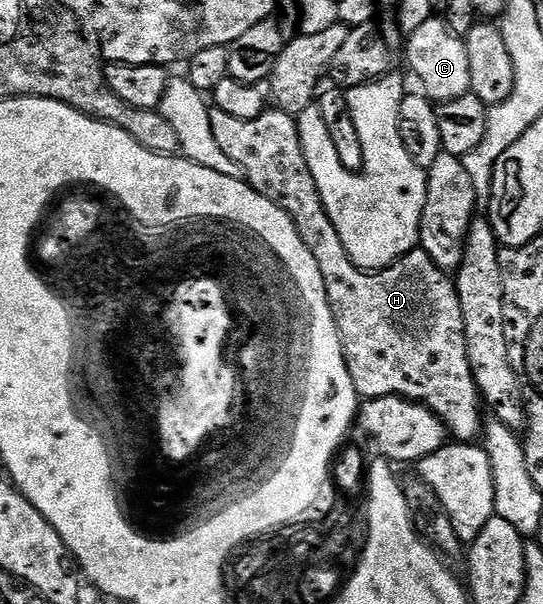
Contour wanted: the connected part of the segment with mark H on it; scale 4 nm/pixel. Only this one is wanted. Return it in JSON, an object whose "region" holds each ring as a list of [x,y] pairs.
{"region":[[[268,109],[253,121],[241,121],[241,117],[229,117],[229,113],[212,110],[211,124],[219,153],[236,163],[242,178],[254,191],[261,193],[261,197],[269,197],[269,201],[277,204],[291,218],[297,233],[301,233],[301,241],[305,241],[309,253],[313,253],[321,269],[321,277],[325,277],[325,293],[337,321],[343,356],[349,377],[353,377],[355,392],[363,399],[386,395],[414,399],[416,403],[424,403],[443,422],[452,440],[460,443],[478,440],[485,419],[483,415],[479,416],[481,396],[469,365],[465,321],[461,317],[461,301],[457,297],[452,276],[442,271],[429,257],[429,253],[422,249],[410,251],[384,271],[368,273],[353,265],[345,253],[345,245],[341,245],[341,237],[337,237],[333,221],[329,221],[329,213],[321,201],[321,193],[317,193],[313,173],[309,173],[309,165],[305,165],[296,116],[286,115],[278,109]]]}

